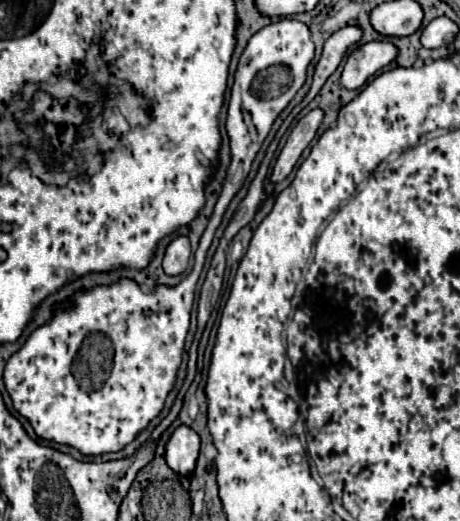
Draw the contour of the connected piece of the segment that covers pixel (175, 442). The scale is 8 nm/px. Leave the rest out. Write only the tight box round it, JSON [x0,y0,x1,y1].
[165,426,199,476]

